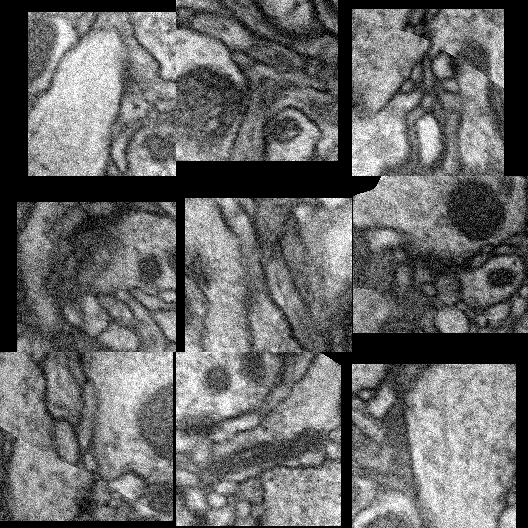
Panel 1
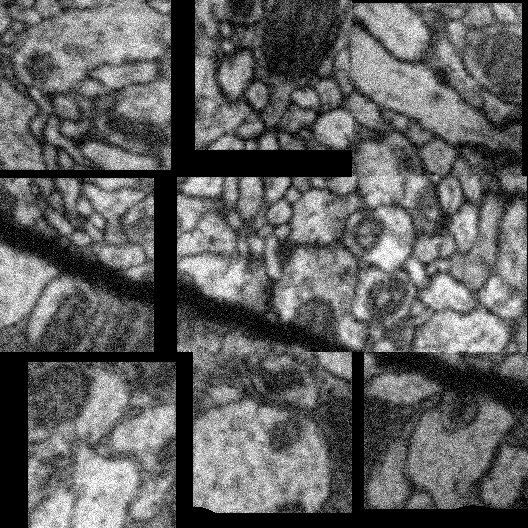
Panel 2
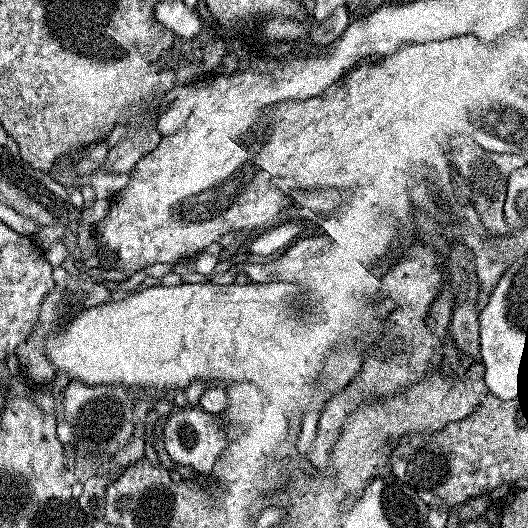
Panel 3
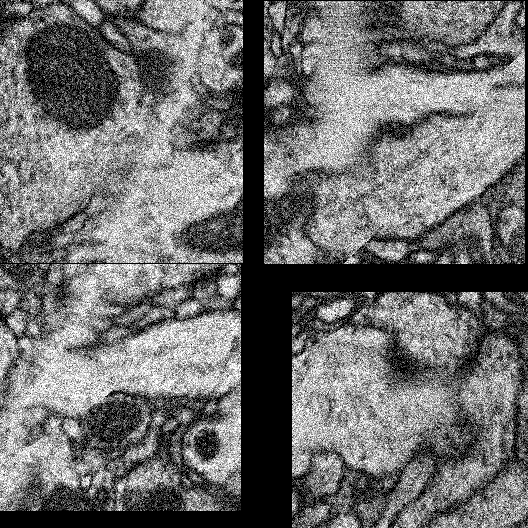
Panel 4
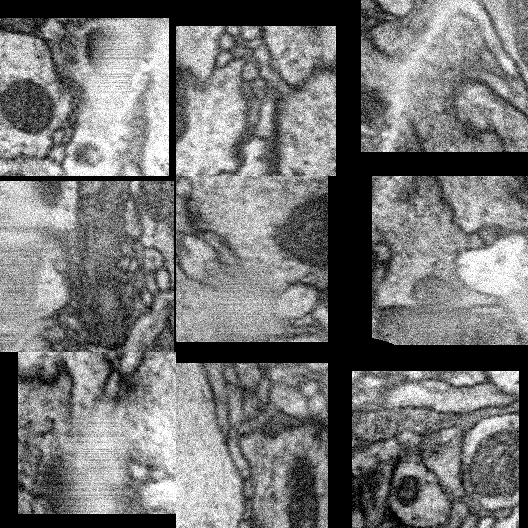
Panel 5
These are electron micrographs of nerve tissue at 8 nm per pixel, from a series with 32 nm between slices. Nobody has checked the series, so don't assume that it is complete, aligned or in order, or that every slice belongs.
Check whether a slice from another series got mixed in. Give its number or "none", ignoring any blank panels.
2

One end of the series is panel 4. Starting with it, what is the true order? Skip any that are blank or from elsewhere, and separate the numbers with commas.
4, 3, 1, 5

